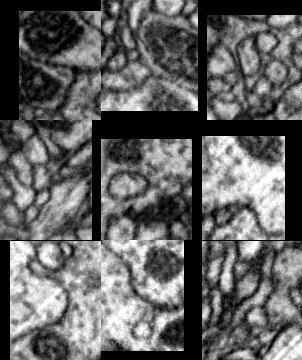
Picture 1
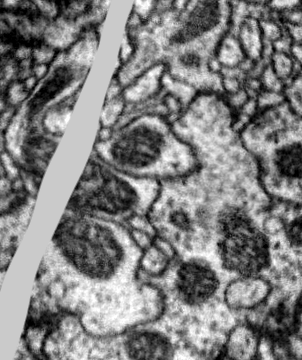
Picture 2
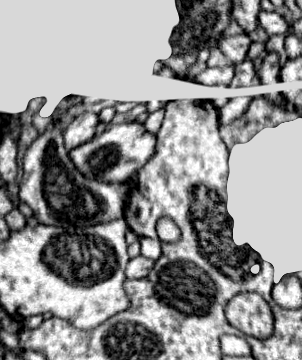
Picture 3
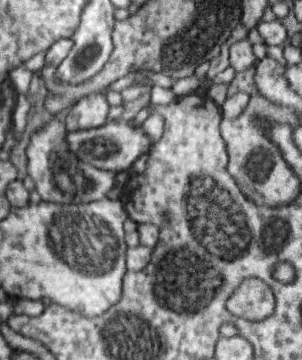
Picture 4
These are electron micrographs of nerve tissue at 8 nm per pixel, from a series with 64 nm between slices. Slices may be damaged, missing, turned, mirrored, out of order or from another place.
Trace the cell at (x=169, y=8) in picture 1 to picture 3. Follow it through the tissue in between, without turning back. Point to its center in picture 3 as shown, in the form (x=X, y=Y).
(x=81, y=129)

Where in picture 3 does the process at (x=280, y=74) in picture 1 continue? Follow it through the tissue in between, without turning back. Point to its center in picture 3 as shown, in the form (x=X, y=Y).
(x=270, y=72)

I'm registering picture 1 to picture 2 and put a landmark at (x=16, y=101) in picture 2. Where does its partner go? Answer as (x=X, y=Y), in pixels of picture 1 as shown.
(x=23, y=225)

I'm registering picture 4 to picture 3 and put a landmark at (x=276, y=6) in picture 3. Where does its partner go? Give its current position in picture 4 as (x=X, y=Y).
(x=275, y=15)

